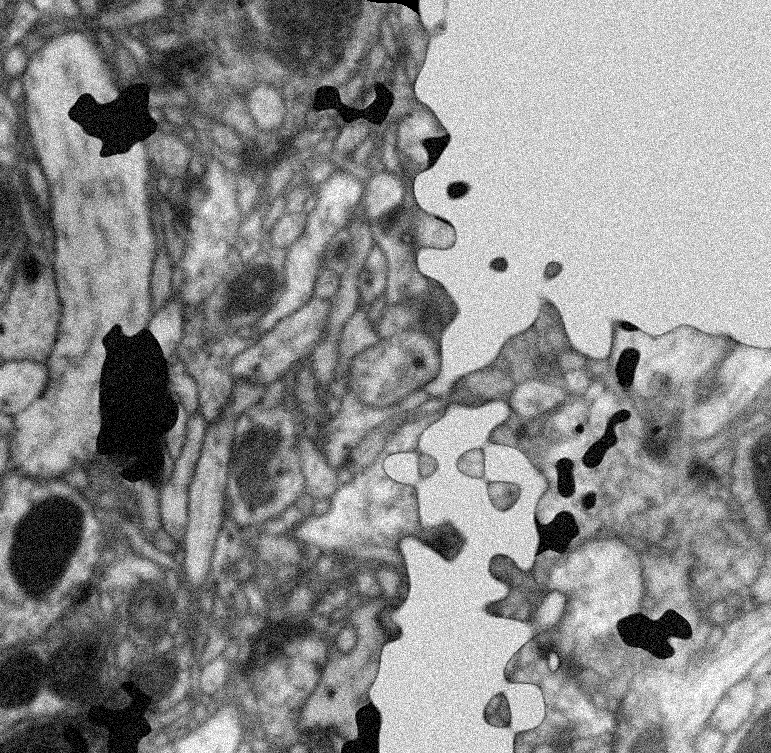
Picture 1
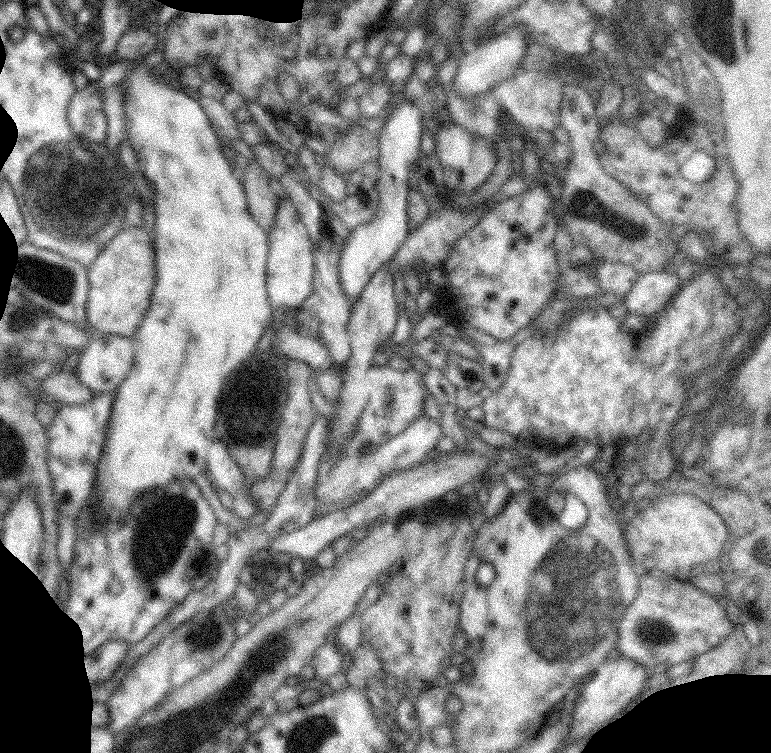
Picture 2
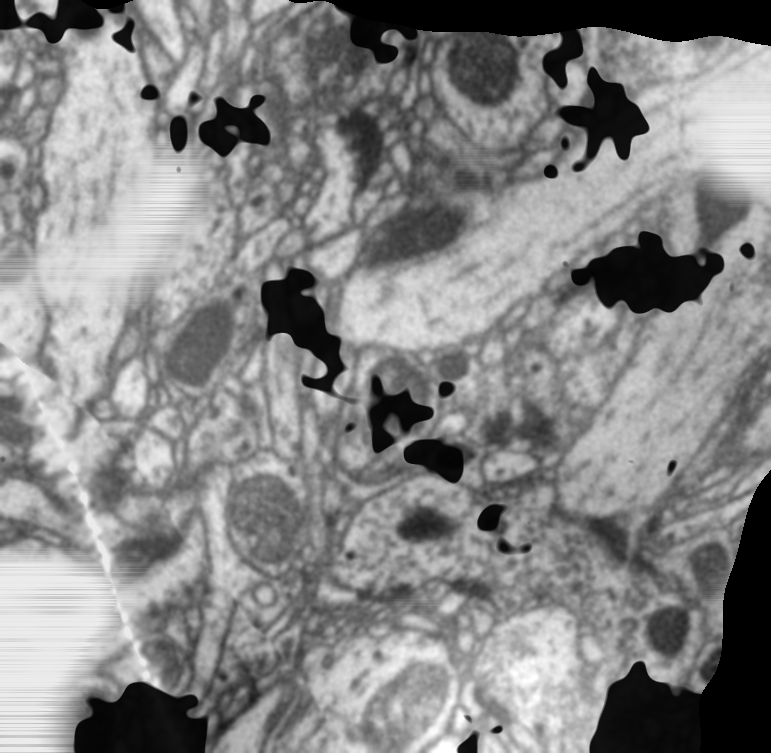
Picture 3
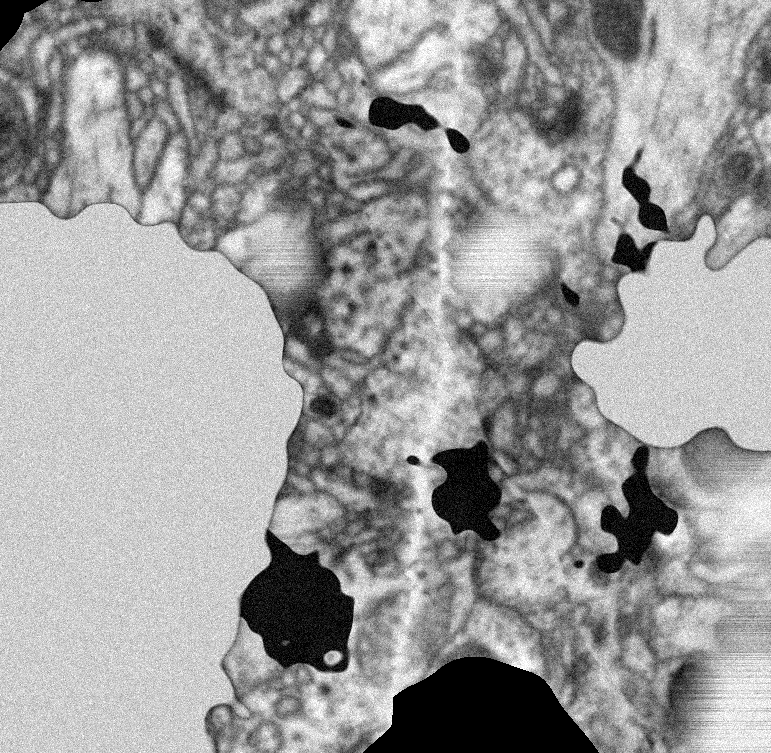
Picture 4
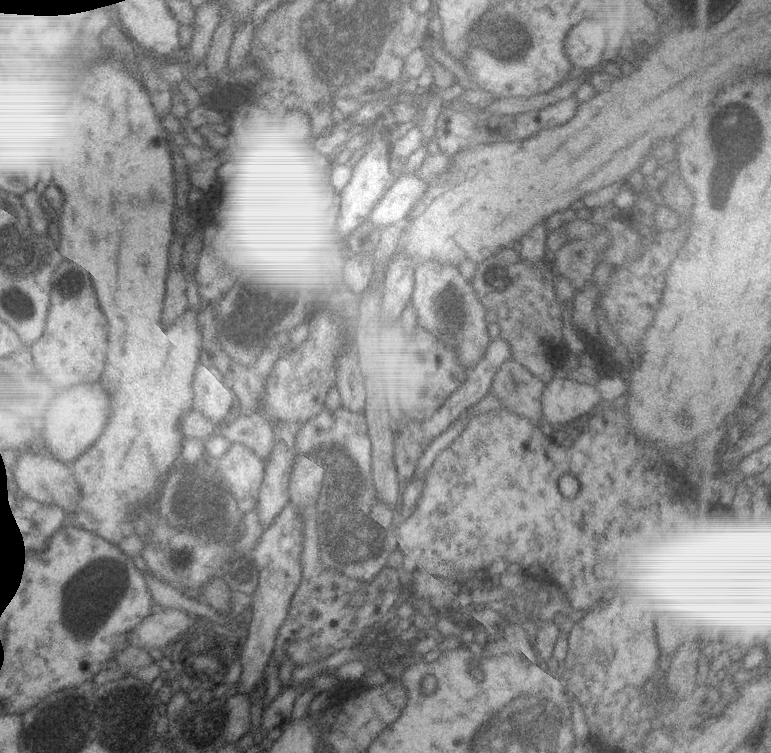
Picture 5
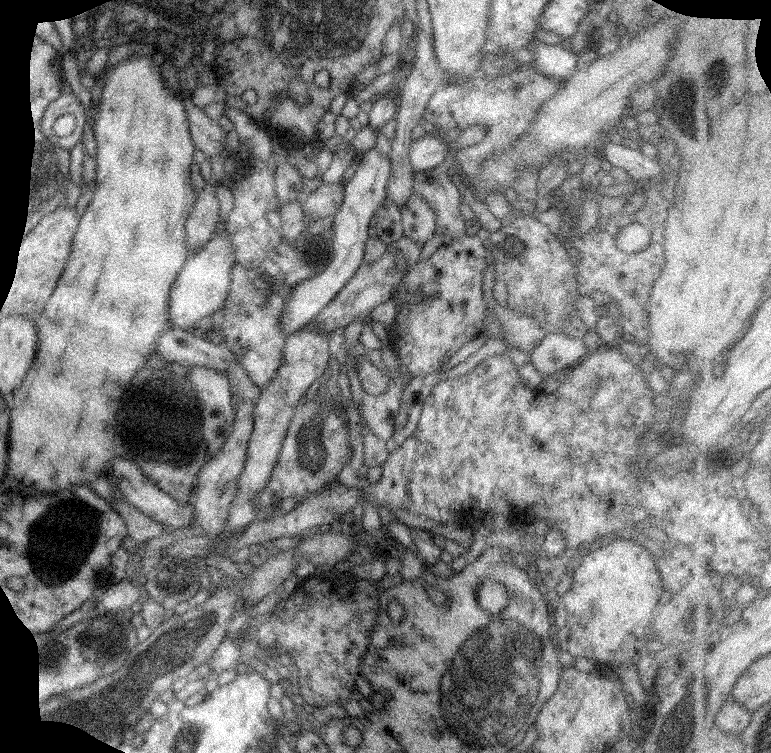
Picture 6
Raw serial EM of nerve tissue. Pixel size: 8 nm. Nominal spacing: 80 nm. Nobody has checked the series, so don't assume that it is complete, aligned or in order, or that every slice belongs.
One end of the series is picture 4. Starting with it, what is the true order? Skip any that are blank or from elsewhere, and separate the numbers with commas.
4, 2, 6, 1, 5, 3

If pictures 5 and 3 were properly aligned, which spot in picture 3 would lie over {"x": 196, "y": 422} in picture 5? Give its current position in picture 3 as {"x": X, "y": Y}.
{"x": 117, "y": 409}

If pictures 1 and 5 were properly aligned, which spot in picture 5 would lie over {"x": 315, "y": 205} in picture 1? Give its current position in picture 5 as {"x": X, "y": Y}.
{"x": 343, "y": 201}

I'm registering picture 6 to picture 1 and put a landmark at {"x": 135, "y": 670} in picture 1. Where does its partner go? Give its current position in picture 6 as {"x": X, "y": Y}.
{"x": 166, "y": 634}

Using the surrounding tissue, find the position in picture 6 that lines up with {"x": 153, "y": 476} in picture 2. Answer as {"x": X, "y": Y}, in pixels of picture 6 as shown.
{"x": 55, "y": 491}

